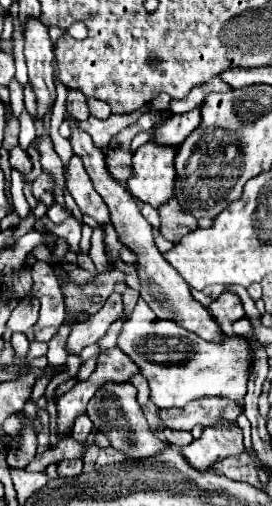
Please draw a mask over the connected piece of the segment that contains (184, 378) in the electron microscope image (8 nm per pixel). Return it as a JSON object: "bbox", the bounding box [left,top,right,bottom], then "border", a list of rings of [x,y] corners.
{"bbox":[118,298,254,408],"border":[[[138,298],[134,312],[128,316],[128,320],[118,336],[118,348],[122,352],[126,352],[140,366],[140,374],[148,380],[148,386],[150,386],[150,400],[158,408],[178,408],[178,406],[190,404],[192,400],[214,398],[214,396],[230,398],[234,402],[244,402],[246,384],[248,384],[250,372],[254,368],[254,362],[252,362],[254,352],[250,350],[250,338],[222,334],[220,342],[206,342],[206,340],[198,338],[198,334],[194,334],[190,330],[182,330],[182,326],[178,328],[176,322],[160,320],[142,298]]]}

